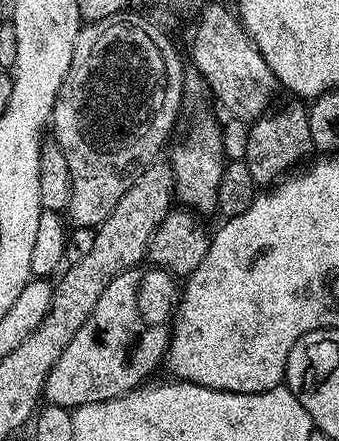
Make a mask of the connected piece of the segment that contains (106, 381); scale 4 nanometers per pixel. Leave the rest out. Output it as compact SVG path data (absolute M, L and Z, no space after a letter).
M148 268L140 278L139 269L122 272L102 292L98 304L94 304L94 312L78 328L74 340L66 346L66 352L58 358L58 364L50 368L50 376L46 376L44 385L45 403L75 408L77 406L95 406L108 404L111 398L131 395L156 369L161 369L168 353L168 343L172 340L172 319L178 305L178 282L169 271L159 268Z

